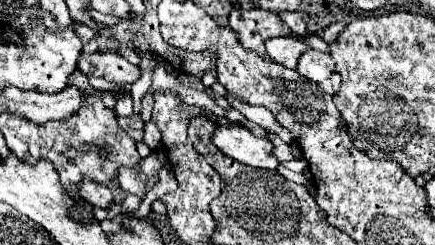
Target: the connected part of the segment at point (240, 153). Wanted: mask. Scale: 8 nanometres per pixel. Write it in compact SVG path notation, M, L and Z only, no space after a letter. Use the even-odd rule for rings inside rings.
M217 125L215 133L211 135L211 141L215 147L245 165L257 167L257 169L277 169L279 161L273 155L271 141L255 137L249 129L241 125Z

